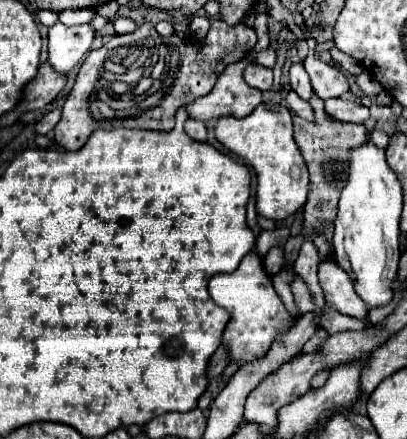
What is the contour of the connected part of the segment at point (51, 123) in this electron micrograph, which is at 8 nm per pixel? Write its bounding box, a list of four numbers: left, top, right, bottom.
[35,109,61,135]

